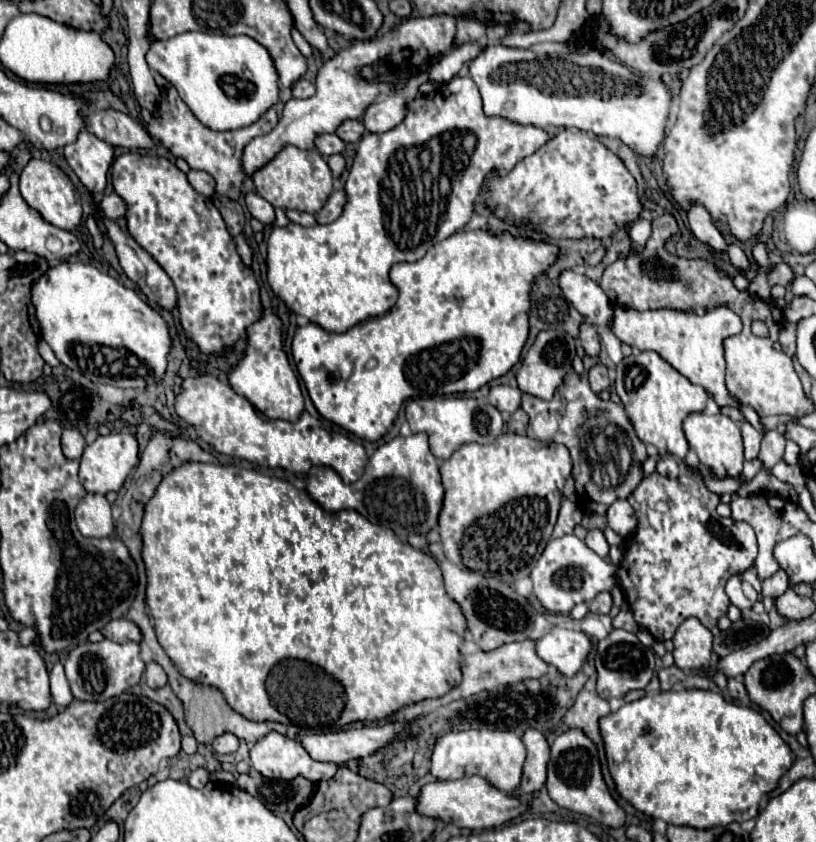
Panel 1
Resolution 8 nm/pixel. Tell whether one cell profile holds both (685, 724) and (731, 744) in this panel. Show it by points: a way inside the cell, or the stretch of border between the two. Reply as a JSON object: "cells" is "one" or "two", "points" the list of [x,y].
{"cells":"one","points":[[713,732]]}

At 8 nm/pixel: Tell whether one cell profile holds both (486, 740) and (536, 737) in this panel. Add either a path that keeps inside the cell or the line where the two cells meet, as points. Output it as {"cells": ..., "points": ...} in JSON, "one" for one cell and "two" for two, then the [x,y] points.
{"cells":"two","points":[[512,795],[520,786],[524,761],[526,760],[526,748],[522,738]]}

